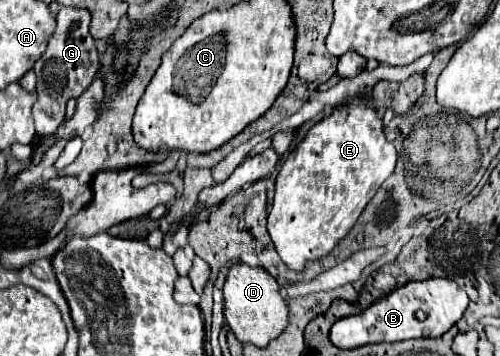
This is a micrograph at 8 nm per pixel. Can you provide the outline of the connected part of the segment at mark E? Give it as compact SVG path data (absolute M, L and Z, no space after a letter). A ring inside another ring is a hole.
M371 91L345 99L329 117L315 123L307 131L305 139L287 155L283 167L279 169L273 209L267 219L267 231L275 243L277 253L289 269L301 271L307 261L321 259L331 253L339 239L343 239L355 225L357 217L373 199L381 183L395 171L397 149L385 139L383 117L379 117L375 107L369 105L369 95Z

